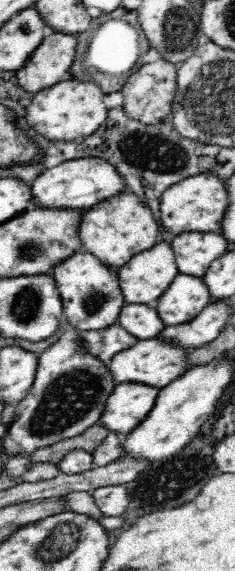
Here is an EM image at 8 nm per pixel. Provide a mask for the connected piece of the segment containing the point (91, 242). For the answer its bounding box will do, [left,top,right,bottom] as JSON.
[81,193,162,267]

